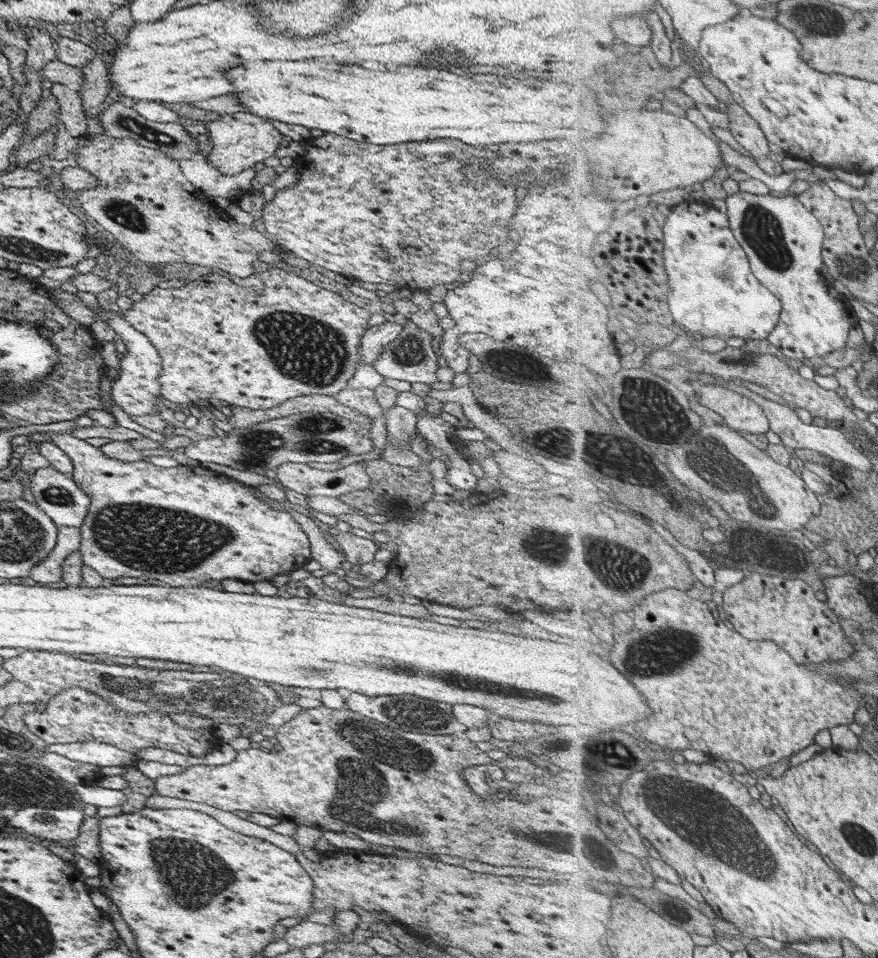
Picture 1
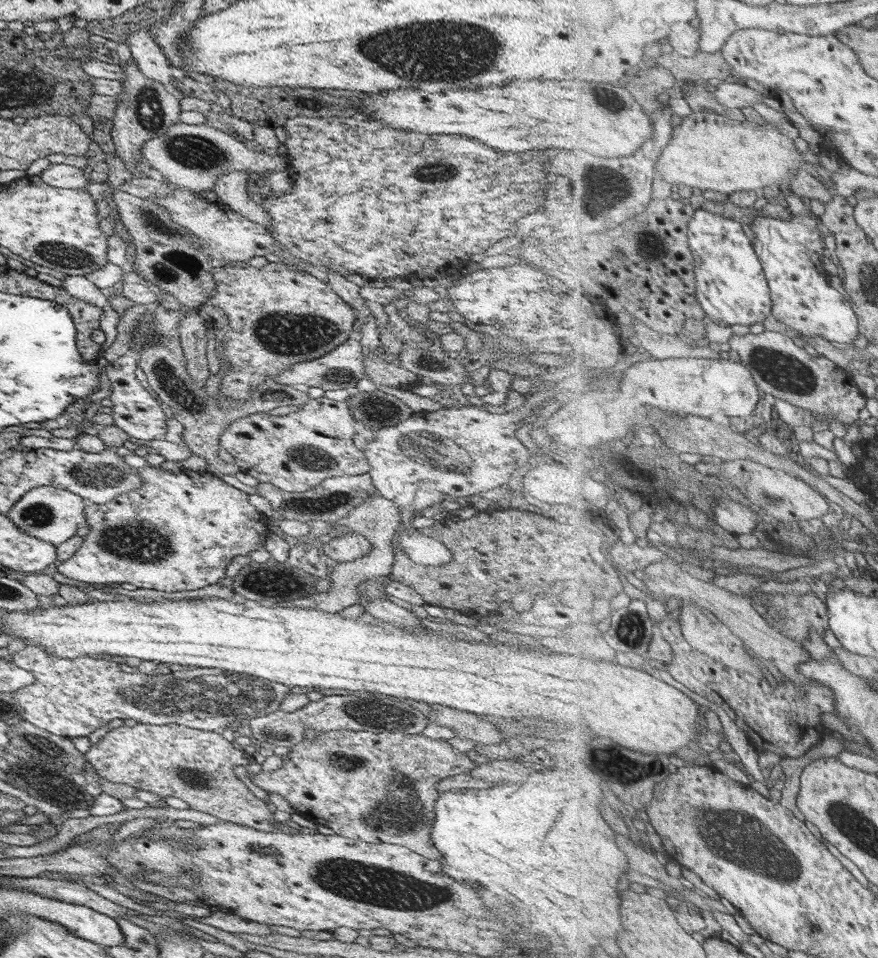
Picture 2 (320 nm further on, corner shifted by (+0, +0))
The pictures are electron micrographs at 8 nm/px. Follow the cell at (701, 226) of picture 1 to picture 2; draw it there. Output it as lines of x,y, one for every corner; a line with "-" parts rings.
696,209
689,223
688,237
693,256
697,256
694,265
698,299
709,318
716,324
749,327
773,314
772,289
764,265
739,221
733,221
729,215

